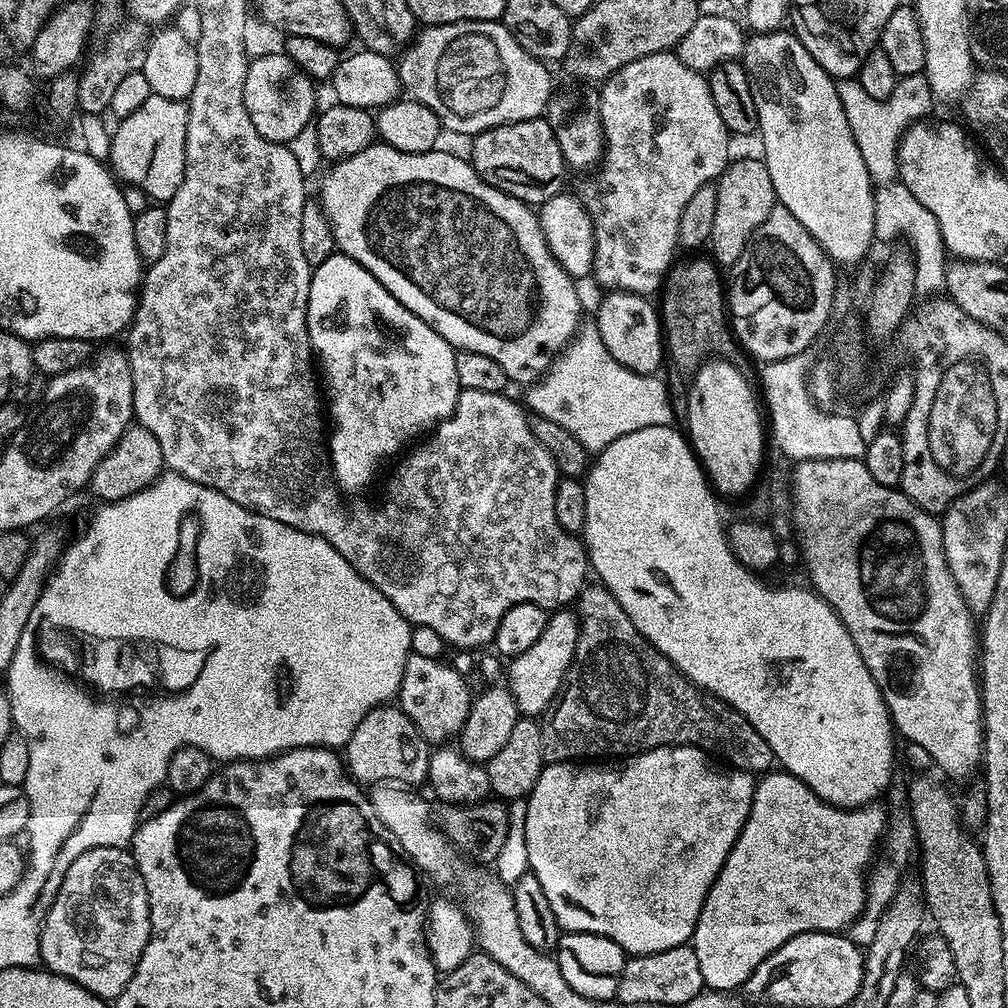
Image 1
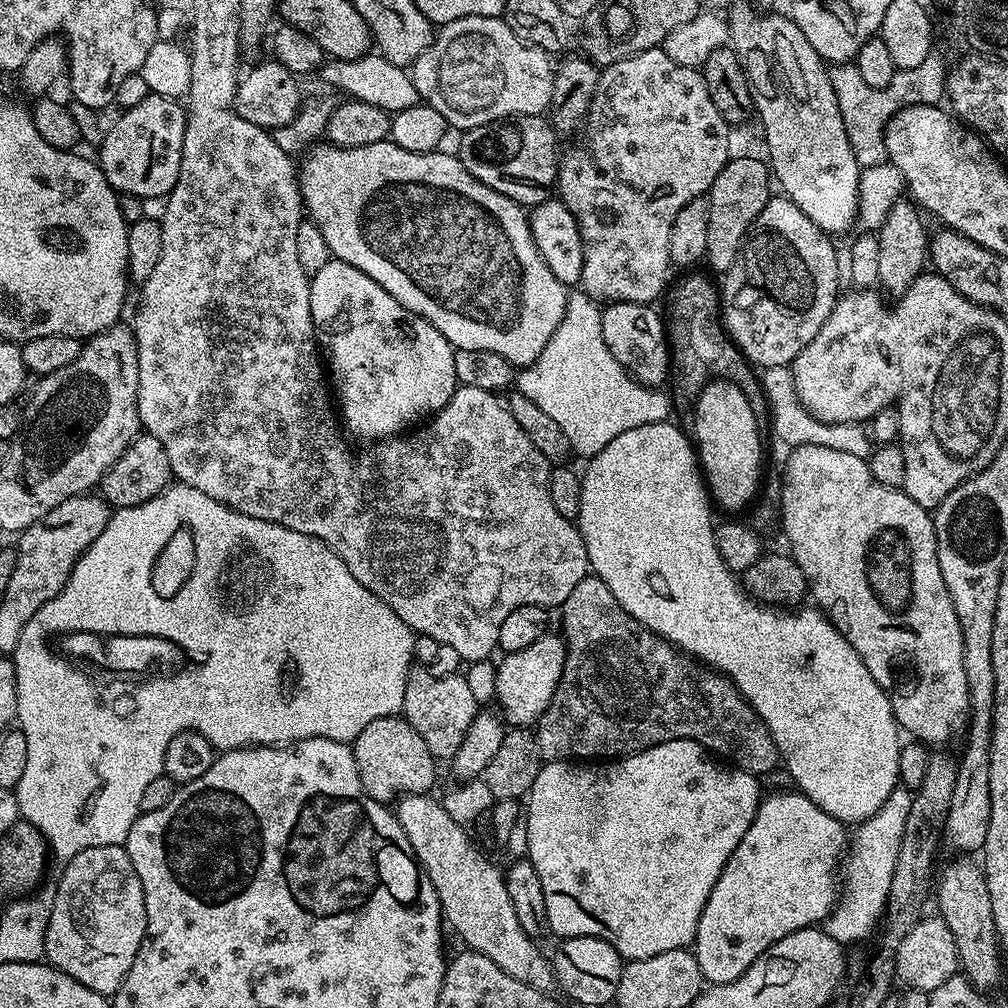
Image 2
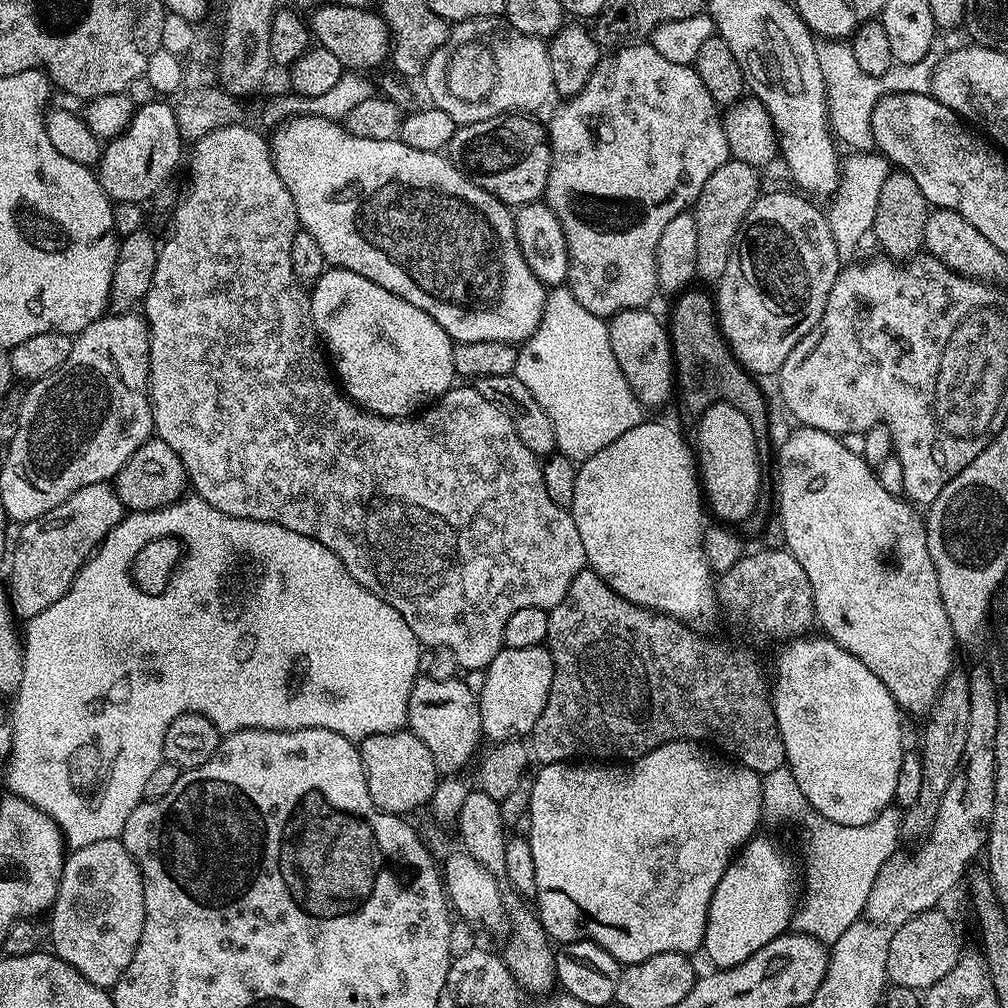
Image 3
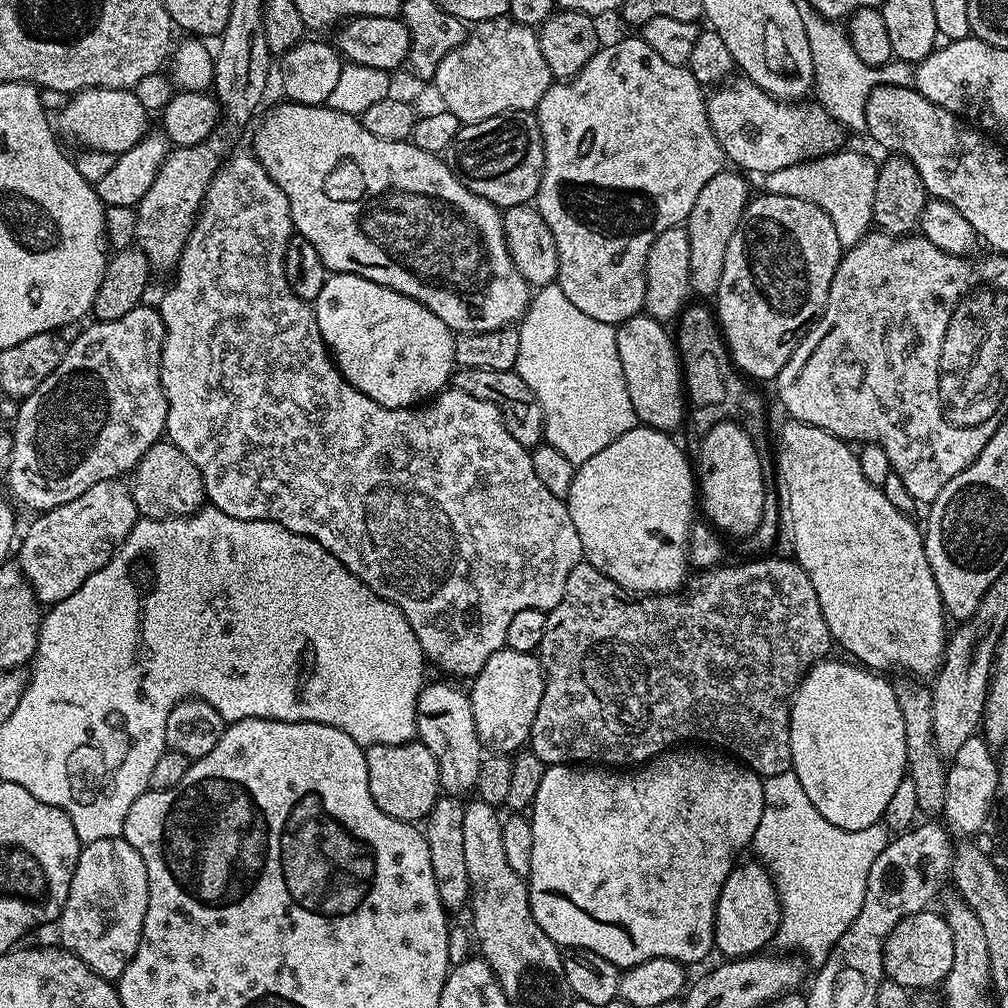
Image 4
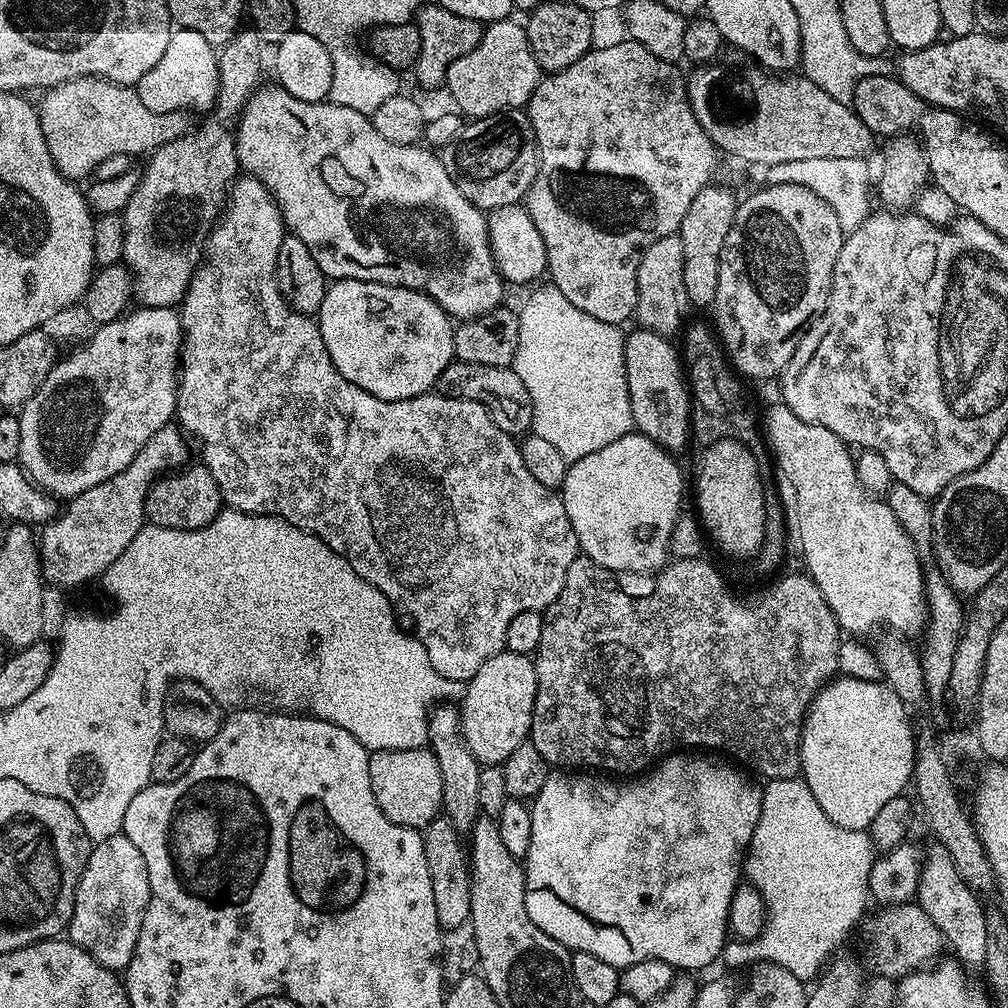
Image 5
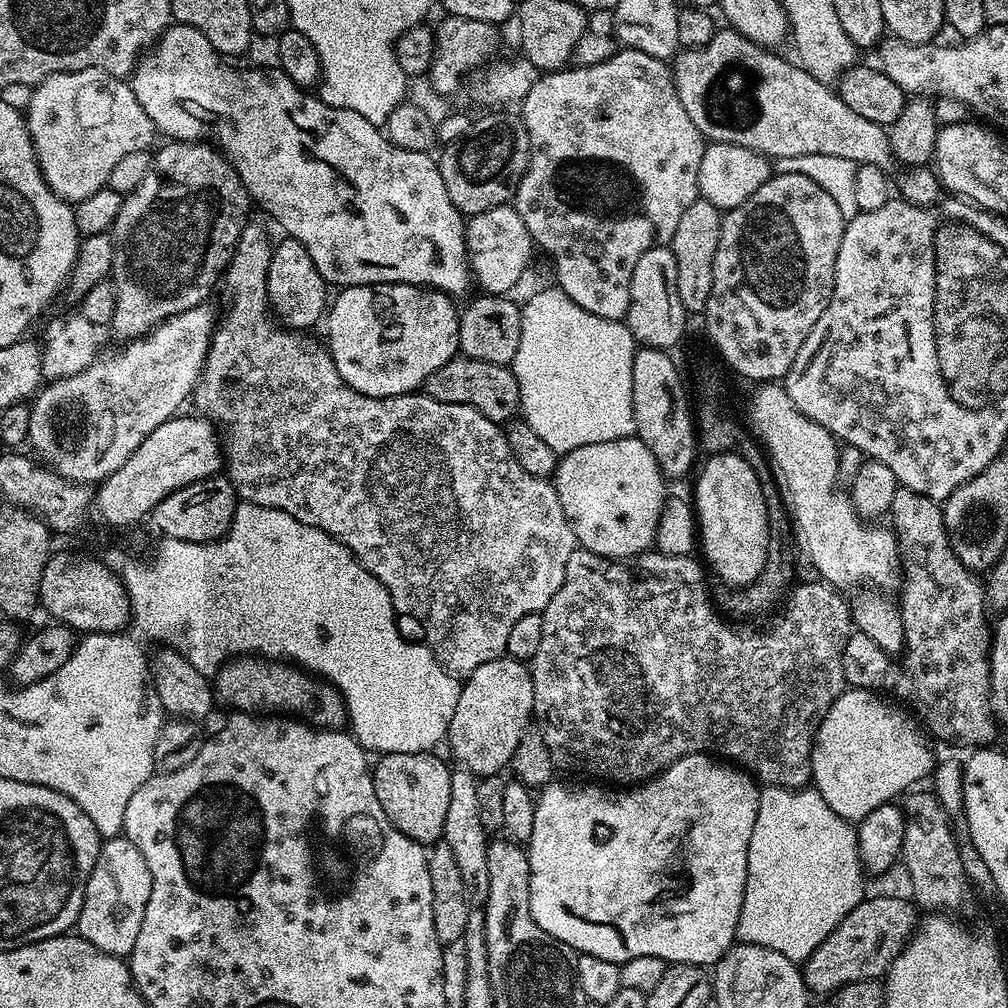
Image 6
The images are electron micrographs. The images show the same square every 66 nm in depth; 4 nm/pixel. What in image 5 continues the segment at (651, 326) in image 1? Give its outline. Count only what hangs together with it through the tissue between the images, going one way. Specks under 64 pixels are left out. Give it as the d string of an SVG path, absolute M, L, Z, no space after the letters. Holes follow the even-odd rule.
M639 326L633 327L634 330L630 331L624 337L624 361L626 362L626 386L628 387L628 393L630 394L630 410L632 411L632 422L635 431L639 432L641 436L650 438L658 446L662 446L667 452L673 454L680 454L687 444L690 444L690 417L692 414L692 406L690 403L690 388L686 383L686 368L682 363L681 353L672 345L673 341L666 336L660 336L656 332L651 332L648 328L641 328Z

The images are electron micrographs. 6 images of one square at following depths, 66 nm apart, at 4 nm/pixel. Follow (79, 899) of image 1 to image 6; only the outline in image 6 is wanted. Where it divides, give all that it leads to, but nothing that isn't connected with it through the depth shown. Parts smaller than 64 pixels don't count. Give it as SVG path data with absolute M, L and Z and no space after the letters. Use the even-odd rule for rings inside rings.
M121 834L105 839L100 846L98 862L94 862L94 870L90 870L90 878L86 882L86 894L82 902L82 910L76 919L75 931L86 942L98 946L111 956L127 958L134 950L134 938L138 938L138 930L142 930L142 917L146 915L146 902L150 902L150 866L146 866L146 858L142 858L142 850L134 846L128 837Z

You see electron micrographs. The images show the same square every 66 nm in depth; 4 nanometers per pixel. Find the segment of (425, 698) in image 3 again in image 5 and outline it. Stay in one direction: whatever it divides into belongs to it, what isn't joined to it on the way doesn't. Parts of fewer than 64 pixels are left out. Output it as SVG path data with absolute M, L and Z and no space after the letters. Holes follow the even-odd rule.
M444 702L432 709L428 718L428 744L434 758L438 758L438 770L442 770L443 815L462 834L471 833L482 816L478 802L478 774L482 766L466 746L460 732L459 711L451 703Z

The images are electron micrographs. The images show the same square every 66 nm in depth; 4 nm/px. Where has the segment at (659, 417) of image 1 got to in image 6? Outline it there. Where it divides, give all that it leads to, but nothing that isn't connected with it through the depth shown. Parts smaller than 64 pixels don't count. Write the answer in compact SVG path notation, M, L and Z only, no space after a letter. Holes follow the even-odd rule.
M558 286L551 287L534 293L529 298L528 305L525 303L520 310L522 342L518 342L518 354L514 354L510 367L518 382L520 412L523 420L528 423L530 430L536 431L542 437L542 442L546 442L546 446L550 446L550 450L554 450L558 454L578 450L578 446L590 446L594 442L614 442L618 438L636 436L636 423L632 409L632 375L634 374L634 354L638 345L630 334L627 323L598 318L598 314L590 314L590 310L582 310L582 306L578 306L578 302L573 302Z

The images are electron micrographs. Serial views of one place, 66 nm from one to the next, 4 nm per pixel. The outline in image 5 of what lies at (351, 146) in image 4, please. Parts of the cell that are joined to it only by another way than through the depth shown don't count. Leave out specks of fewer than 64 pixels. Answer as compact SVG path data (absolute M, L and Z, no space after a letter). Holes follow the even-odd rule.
M279 86L257 88L256 93L248 100L248 105L244 107L244 113L240 115L240 123L236 125L235 133L236 161L241 169L258 182L262 182L266 190L270 190L273 202L280 208L285 229L291 235L302 238L306 246L310 246L310 254L314 254L314 262L318 262L322 274L329 281L365 280L425 292L427 296L434 298L434 302L438 302L438 306L442 306L442 310L446 310L449 316L460 322L478 318L505 303L506 281L497 270L488 245L487 215L476 208L474 202L470 202L470 198L466 198L462 190L458 190L458 186L454 186L450 174L446 174L443 159L435 151L420 144L386 142L386 138L382 138L382 134L374 130L371 119L365 113L350 110L350 106L338 106L323 100L299 101L293 94L288 94Z

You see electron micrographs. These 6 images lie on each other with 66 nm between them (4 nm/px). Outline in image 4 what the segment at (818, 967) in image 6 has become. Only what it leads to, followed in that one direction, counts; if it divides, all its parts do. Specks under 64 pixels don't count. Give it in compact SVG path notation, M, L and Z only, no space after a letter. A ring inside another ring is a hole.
M932 911L915 912L902 918L884 939L884 975L887 979L898 982L898 986L915 990L915 988L932 988L935 984L936 987L943 985L954 966L954 937L950 934L950 926L939 911L937 913Z

